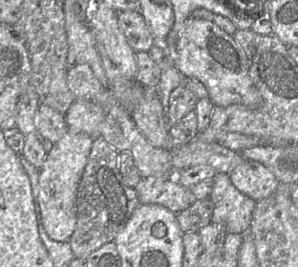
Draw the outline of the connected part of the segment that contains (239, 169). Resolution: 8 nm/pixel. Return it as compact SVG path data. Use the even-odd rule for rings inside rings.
M248 159L233 168L229 172L229 178L241 193L255 201L269 197L280 184L263 164Z

